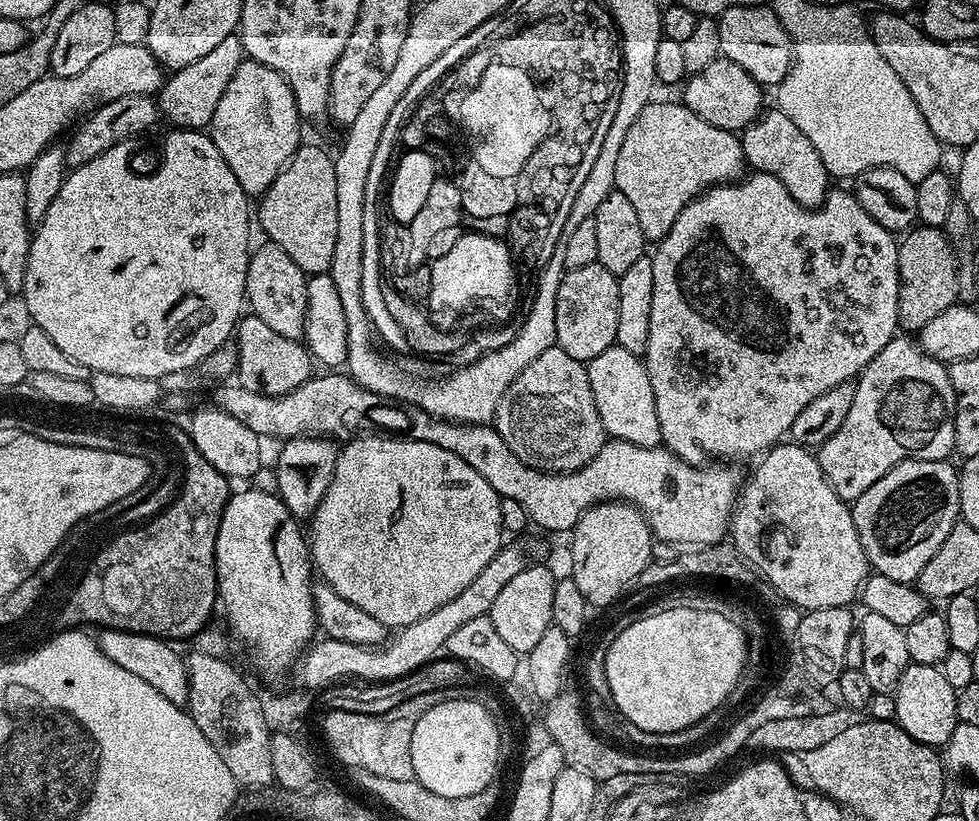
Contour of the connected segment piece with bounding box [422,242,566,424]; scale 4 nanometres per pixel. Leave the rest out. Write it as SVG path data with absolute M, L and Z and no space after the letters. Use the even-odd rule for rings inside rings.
M563 242L556 244L554 250L547 253L548 261L544 264L544 273L539 276L534 284L534 295L527 305L528 317L523 317L518 334L512 337L512 341L493 352L485 352L477 355L473 364L460 368L448 380L448 388L440 384L428 396L428 401L423 401L422 407L438 420L455 420L458 424L487 424L496 415L496 407L506 394L506 390L518 374L542 350L553 347L556 344L556 327L554 326L554 306L558 286L562 282L566 271L566 246Z

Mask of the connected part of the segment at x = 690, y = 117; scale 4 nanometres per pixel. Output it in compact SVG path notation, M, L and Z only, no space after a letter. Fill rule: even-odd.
M683 102L676 104L647 104L634 118L634 126L626 133L622 142L622 150L618 153L618 167L614 170L615 191L626 194L626 198L634 205L638 213L638 223L642 225L645 241L658 242L674 226L678 214L684 207L705 191L709 186L735 182L745 175L746 161L740 145L740 136L727 132L718 126L710 126L694 110L690 110Z

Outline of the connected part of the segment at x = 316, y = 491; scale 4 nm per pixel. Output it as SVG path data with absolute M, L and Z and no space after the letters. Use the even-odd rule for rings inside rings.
M295 436L292 440L279 445L280 453L276 456L276 485L280 501L290 510L297 521L307 521L316 512L322 502L330 482L334 478L336 463L340 457L337 441L322 436Z

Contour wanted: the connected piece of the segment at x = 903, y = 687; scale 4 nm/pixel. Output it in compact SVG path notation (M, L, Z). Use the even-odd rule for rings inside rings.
M913 664L902 674L895 690L896 718L910 738L923 744L943 746L948 743L950 734L954 734L956 725L956 694L958 689L950 686L942 674L942 670L935 664Z

